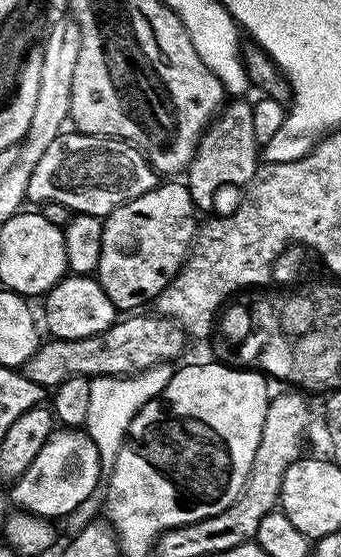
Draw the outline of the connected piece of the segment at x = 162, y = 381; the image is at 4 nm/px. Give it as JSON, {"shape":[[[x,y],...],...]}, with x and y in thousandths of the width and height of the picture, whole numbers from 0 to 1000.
{"shape":[[[481,654],[367,679],[308,675],[267,680],[261,777],[273,794],[284,797],[290,828],[305,838],[320,840],[337,831],[343,811],[361,803],[361,794],[372,786],[384,756],[413,740],[413,732],[425,732],[425,725],[437,725],[437,718],[449,718],[490,695],[504,670],[504,659]]]}

